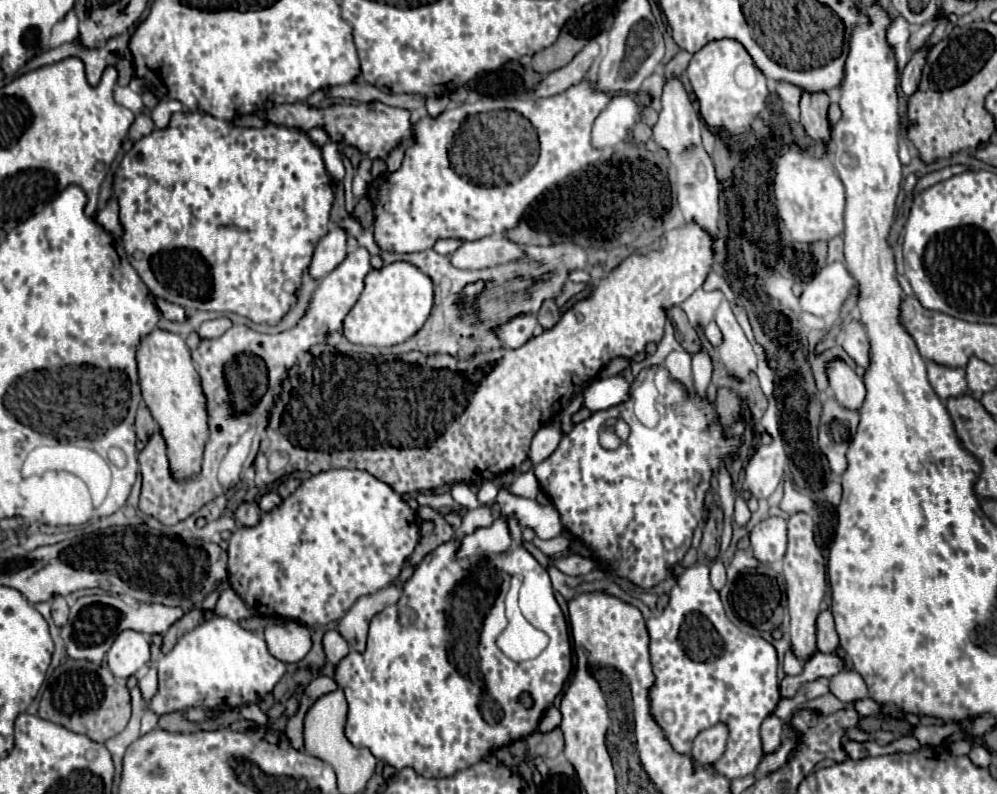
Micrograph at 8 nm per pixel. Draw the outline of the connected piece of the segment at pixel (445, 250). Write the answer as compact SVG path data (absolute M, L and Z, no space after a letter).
M455 238L439 240L439 242L435 244L435 250L437 250L439 254L453 254L461 244L463 244L463 242L461 242L461 240L455 240Z

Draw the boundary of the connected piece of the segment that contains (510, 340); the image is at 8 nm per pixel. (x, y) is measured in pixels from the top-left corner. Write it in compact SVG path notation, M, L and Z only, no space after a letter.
M535 316L515 318L513 322L509 322L507 326L503 326L503 328L497 330L497 334L499 334L503 346L509 346L509 348L519 348L519 346L523 346L523 344L529 342L537 332L539 332L539 324L537 324L537 318L535 318Z

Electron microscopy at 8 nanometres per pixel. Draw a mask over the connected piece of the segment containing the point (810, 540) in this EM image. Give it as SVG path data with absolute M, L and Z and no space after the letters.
M805 512L789 516L789 546L783 560L783 574L787 580L787 598L791 612L791 650L797 658L807 660L815 650L815 618L821 610L821 600L828 590L826 560L821 556L821 548L815 544L815 524Z

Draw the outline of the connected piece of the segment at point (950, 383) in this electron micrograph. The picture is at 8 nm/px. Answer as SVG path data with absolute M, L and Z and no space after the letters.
M927 362L927 376L929 376L929 384L933 386L935 394L941 400L957 398L969 392L963 368L947 368L947 366Z

